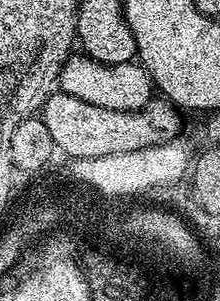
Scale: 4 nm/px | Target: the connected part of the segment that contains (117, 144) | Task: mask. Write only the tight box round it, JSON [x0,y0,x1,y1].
[42,91,181,159]

